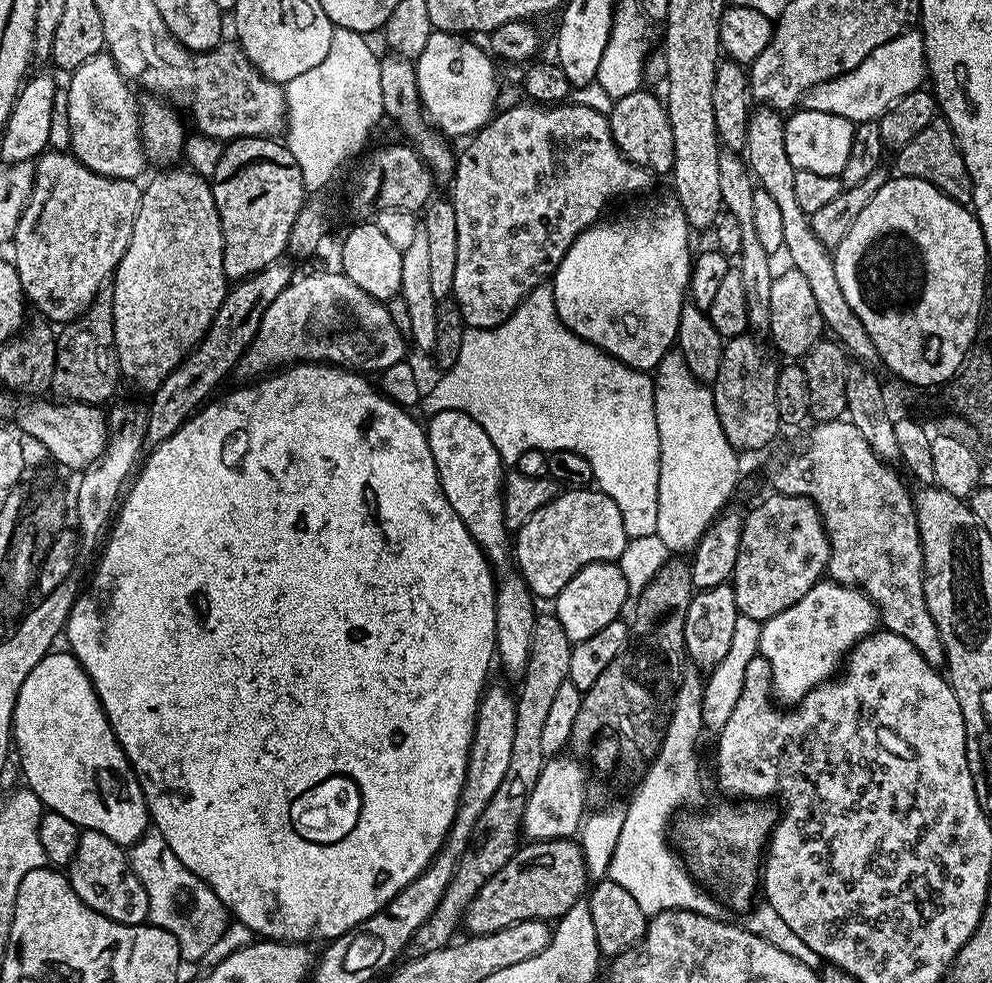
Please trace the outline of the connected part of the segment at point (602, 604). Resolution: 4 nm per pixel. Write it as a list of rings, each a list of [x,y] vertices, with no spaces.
[[[605,562],[591,564],[583,568],[570,582],[566,582],[563,591],[554,597],[554,615],[562,622],[562,630],[566,630],[566,638],[573,642],[594,638],[598,630],[610,626],[610,622],[621,619],[620,611],[624,603],[630,600],[629,590],[624,582],[619,563]]]

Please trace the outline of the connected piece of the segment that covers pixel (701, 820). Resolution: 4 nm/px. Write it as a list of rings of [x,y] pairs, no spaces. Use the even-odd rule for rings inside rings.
[[[744,800],[732,803],[736,804],[720,804],[713,812],[692,812],[689,816],[677,815],[671,825],[670,836],[674,841],[675,851],[683,859],[684,867],[697,884],[723,898],[726,904],[728,899],[730,907],[748,910],[754,904],[754,900],[751,900],[752,891],[755,888],[757,891],[758,881],[762,876],[762,861],[766,855],[768,837],[776,826],[778,812],[777,809],[772,809],[771,803],[768,802]]]

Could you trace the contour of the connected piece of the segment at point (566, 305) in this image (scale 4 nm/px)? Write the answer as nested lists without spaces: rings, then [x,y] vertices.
[[[674,198],[656,200],[653,204],[644,204],[641,208],[630,209],[625,216],[616,216],[613,220],[608,219],[604,218],[595,224],[591,224],[582,234],[578,234],[578,238],[574,238],[570,250],[566,250],[562,262],[556,267],[556,271],[550,277],[552,293],[554,294],[554,306],[556,307],[558,318],[571,332],[578,334],[578,338],[582,338],[591,344],[597,344],[603,352],[610,354],[616,360],[620,360],[626,366],[639,368],[641,372],[651,373],[658,366],[658,362],[662,362],[664,355],[673,351],[676,344],[678,318],[680,317],[682,306],[686,302],[688,275],[692,272],[694,252],[693,249],[688,249],[690,229],[680,204]]]

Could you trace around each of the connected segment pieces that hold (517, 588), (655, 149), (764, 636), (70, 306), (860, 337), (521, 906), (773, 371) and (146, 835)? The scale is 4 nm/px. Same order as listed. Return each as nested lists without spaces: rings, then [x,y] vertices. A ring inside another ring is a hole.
[[[442,410],[431,413],[426,420],[428,445],[430,454],[434,458],[434,466],[438,470],[438,478],[450,506],[454,506],[454,514],[462,518],[466,530],[474,538],[477,546],[484,551],[484,557],[494,569],[496,577],[496,656],[498,664],[501,664],[510,675],[515,678],[523,677],[526,670],[526,662],[530,654],[530,634],[534,630],[534,622],[538,615],[535,608],[534,597],[528,589],[524,577],[514,567],[510,559],[510,530],[504,525],[504,477],[506,465],[501,460],[498,450],[494,450],[494,442],[486,435],[486,430],[470,418],[470,414],[458,410]]]
[[[639,90],[618,98],[611,107],[612,112],[607,113],[610,134],[625,158],[653,174],[671,173],[674,166],[674,134],[670,130],[665,101],[661,97],[659,100],[652,92]]]
[[[824,578],[805,596],[798,598],[790,610],[774,614],[774,618],[763,621],[760,628],[759,655],[772,671],[775,699],[781,705],[792,706],[811,688],[817,688],[837,675],[852,647],[877,631],[878,613],[871,598],[860,589]]]
[[[45,151],[35,165],[36,181],[16,233],[12,235],[10,248],[16,251],[14,263],[27,303],[31,307],[33,304],[43,319],[63,326],[69,320],[78,319],[101,288],[116,275],[118,262],[122,262],[122,254],[126,254],[126,246],[130,246],[130,234],[134,234],[134,218],[138,214],[142,188],[134,180],[98,174],[82,166],[82,162],[68,152]]]
[[[767,106],[753,107],[748,113],[746,146],[742,155],[749,173],[758,181],[759,187],[764,188],[766,194],[770,194],[770,198],[774,198],[774,203],[778,205],[778,211],[782,214],[783,251],[788,252],[787,263],[796,268],[798,274],[806,277],[806,283],[814,294],[814,302],[818,302],[818,310],[824,319],[825,329],[844,347],[844,351],[853,361],[869,366],[875,365],[878,360],[876,347],[870,334],[866,334],[866,326],[862,326],[862,318],[858,318],[858,314],[850,310],[850,302],[846,302],[846,297],[842,295],[833,253],[814,234],[810,217],[796,201],[794,191],[796,168],[786,154],[784,121],[785,117],[777,109]]]
[[[575,839],[534,840],[517,847],[510,862],[474,894],[474,902],[470,902],[462,924],[471,935],[485,936],[514,922],[555,922],[574,902],[581,900],[589,884],[584,855]]]
[[[755,335],[735,336],[725,343],[722,363],[718,365],[718,378],[710,384],[718,422],[722,422],[726,438],[733,448],[745,448],[748,452],[766,447],[782,431],[778,402],[774,399],[778,364],[764,353],[763,346],[752,336]]]
[[[149,827],[127,849],[127,854],[134,874],[138,874],[138,882],[142,882],[146,890],[148,920],[174,934],[180,947],[181,961],[203,961],[206,950],[210,950],[210,946],[214,946],[214,942],[222,938],[230,923],[230,913],[218,894],[210,890],[205,880],[195,876],[190,870],[186,870],[186,866],[182,866],[182,862],[178,862],[174,850],[170,850],[166,838],[162,838],[157,828]]]

